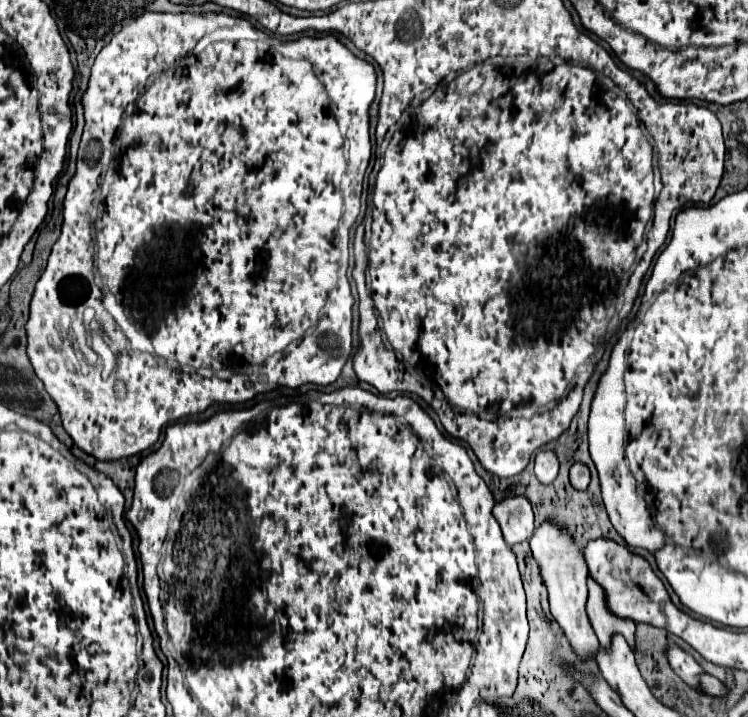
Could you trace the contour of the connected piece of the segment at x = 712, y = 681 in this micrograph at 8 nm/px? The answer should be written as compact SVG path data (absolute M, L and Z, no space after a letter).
M710 674L702 676L702 684L700 686L702 686L702 692L712 694L712 696L726 696L728 694L728 688L718 678L714 678Z

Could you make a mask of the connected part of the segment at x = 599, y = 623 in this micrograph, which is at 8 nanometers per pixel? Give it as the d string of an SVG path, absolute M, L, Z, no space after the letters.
M588 578L586 614L590 618L590 624L594 628L594 634L600 640L602 648L608 650L610 644L612 644L612 636L616 636L616 634L622 634L628 640L632 650L636 648L636 636L634 636L636 634L636 624L632 620L622 620L622 618L608 612L604 592L592 578Z

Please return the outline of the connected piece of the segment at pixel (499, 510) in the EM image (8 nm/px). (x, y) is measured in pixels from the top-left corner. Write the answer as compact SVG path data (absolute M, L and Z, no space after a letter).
M510 496L494 506L494 518L498 520L508 546L530 540L534 532L534 514L528 498Z

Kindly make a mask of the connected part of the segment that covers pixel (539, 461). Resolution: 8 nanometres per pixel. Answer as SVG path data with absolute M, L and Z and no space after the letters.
M538 452L534 472L536 472L536 478L542 484L554 482L554 478L558 474L558 458L556 458L556 454L554 452Z

